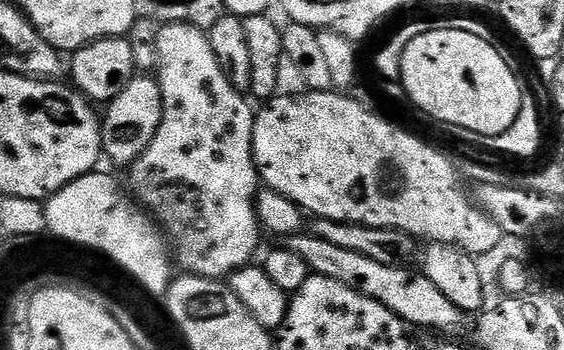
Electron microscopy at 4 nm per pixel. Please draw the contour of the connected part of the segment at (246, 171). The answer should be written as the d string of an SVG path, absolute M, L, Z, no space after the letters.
M168 23L159 28L157 49L163 116L149 149L129 168L134 198L165 232L174 258L186 274L222 280L248 266L259 247L261 228L255 200L261 190L261 180L251 152L256 112L243 100L246 99L244 92L238 91L229 77L225 77L221 65L217 65L213 45L204 32L188 23Z

